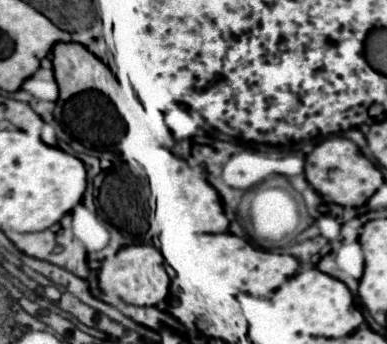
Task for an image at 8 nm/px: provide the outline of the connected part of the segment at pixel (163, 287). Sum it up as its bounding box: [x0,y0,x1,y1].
[99,246,169,306]

